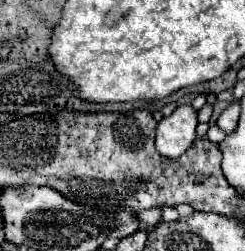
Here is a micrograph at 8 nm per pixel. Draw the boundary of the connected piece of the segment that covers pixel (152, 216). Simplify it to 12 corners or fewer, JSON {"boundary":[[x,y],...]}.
{"boundary":[[143,211],[139,221],[151,229],[161,221],[161,211]]}

